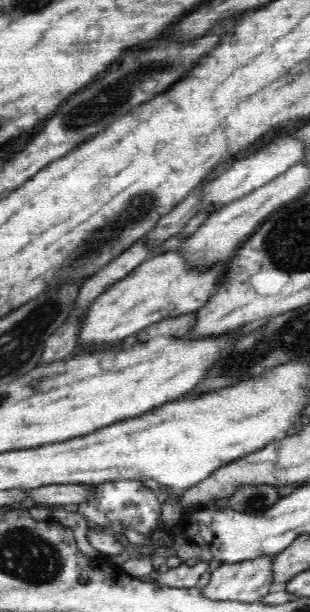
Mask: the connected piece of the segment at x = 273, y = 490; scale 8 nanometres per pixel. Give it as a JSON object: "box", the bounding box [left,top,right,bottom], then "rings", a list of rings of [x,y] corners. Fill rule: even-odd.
{"box":[229,485,279,515],"rings":[[[245,485],[230,496],[229,505],[239,512],[262,515],[278,500],[279,489],[273,485]]]}

